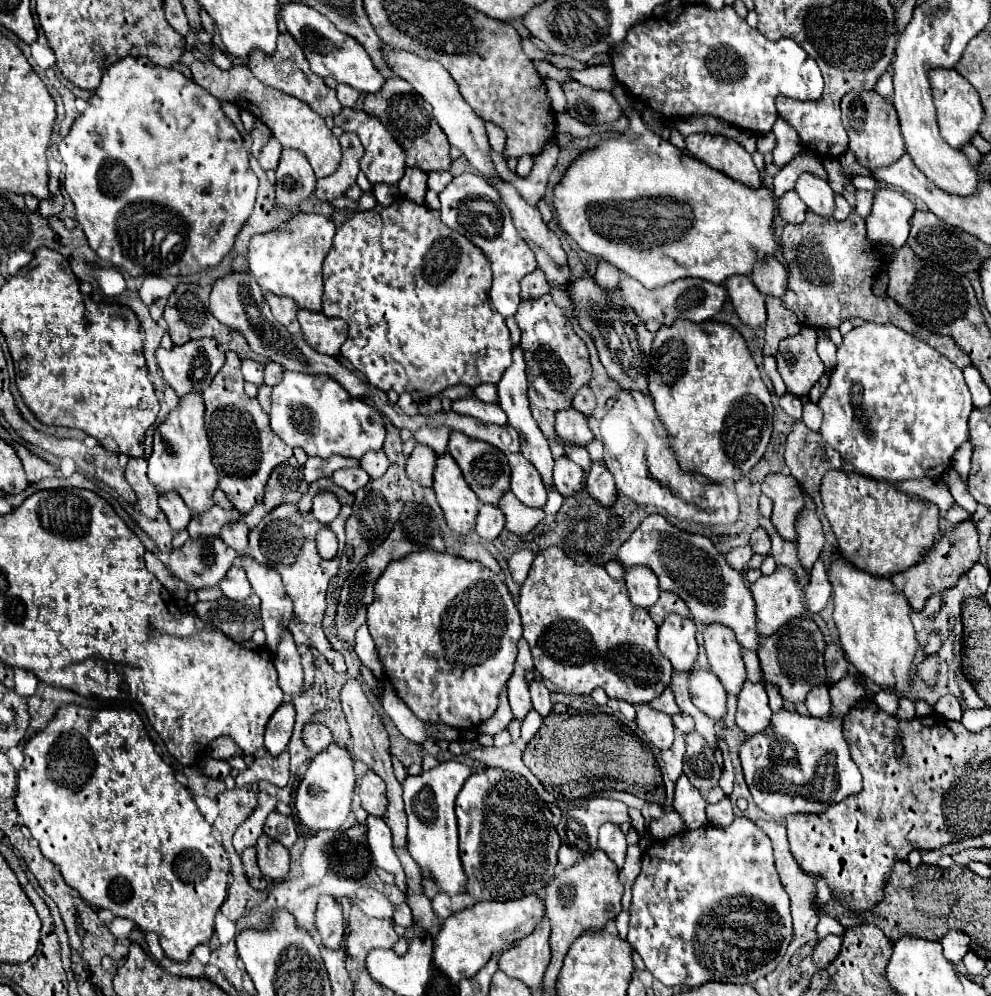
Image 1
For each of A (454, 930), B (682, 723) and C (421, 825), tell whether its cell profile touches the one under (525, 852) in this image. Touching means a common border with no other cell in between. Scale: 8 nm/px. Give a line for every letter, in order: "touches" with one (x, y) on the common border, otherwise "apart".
A: touches (505, 900)
B: apart
C: touches (458, 831)

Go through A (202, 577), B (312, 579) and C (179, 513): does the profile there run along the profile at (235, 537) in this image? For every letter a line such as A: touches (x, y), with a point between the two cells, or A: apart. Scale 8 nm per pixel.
A: touches (229, 547)
B: touches (248, 543)
C: apart

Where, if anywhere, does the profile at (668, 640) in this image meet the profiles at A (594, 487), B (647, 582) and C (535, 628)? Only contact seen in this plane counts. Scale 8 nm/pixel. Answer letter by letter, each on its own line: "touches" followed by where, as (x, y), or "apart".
A: apart
B: apart
C: touches (661, 652)

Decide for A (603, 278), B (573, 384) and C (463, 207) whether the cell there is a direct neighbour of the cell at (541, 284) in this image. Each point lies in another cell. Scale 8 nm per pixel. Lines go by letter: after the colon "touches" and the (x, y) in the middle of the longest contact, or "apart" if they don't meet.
A: apart
B: touches (535, 298)
C: touches (521, 281)

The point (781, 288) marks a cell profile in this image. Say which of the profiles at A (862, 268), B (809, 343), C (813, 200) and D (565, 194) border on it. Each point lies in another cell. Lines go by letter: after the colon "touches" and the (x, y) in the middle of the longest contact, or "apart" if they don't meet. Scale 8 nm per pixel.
A: touches (789, 283)
B: apart
C: apart
D: touches (761, 262)

